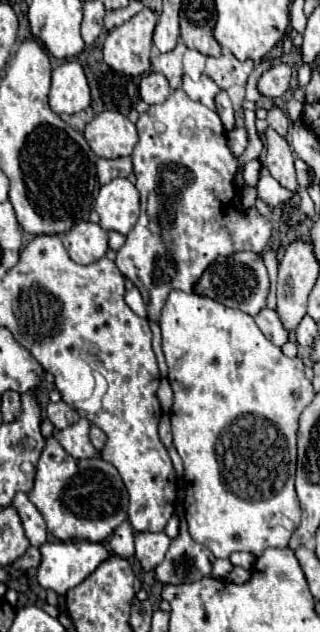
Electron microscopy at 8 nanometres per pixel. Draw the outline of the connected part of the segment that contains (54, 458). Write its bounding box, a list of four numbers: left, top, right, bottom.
[29,438,129,542]

